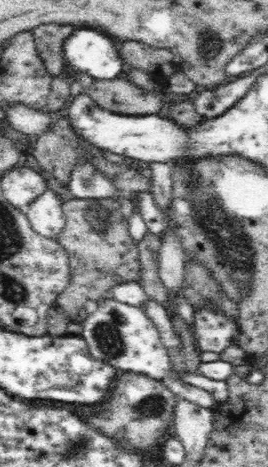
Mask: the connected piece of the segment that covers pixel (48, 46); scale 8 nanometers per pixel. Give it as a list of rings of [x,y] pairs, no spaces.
[[[49,23],[36,26],[31,30],[35,37],[36,49],[44,60],[47,72],[57,77],[65,68],[63,42],[69,28],[62,24]]]

